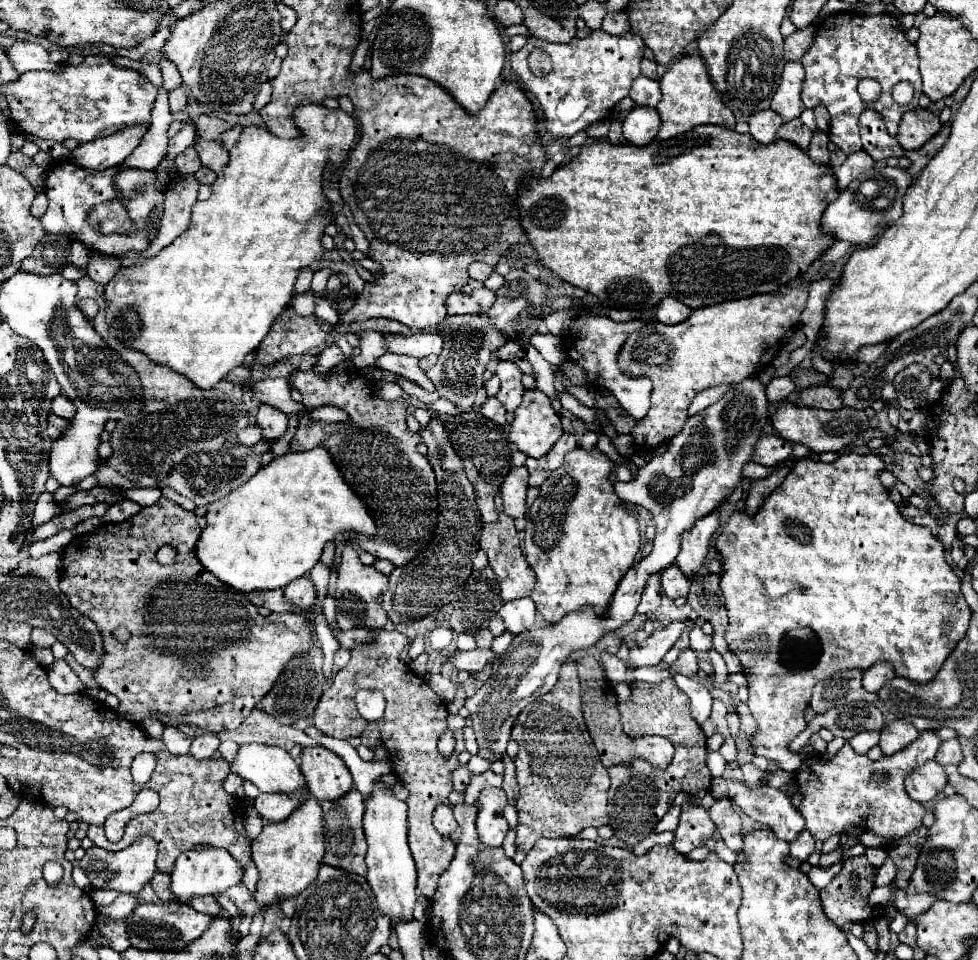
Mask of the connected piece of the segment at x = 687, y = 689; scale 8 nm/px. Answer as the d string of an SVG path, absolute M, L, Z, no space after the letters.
M675 674L675 676L672 677L677 686L679 686L679 688L687 694L689 700L691 700L691 704L689 704L691 716L693 716L699 724L703 724L703 722L709 718L709 714L711 714L711 704L713 704L713 698L711 698L709 688L701 682L681 674Z

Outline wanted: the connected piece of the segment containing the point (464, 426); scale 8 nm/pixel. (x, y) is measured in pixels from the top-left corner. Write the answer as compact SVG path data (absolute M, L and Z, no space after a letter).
M425 406L425 410L433 418L439 418L441 424L445 424L445 428L449 432L449 440L453 444L453 450L463 460L465 474L475 488L477 506L479 506L483 522L497 522L497 512L495 512L493 498L499 492L501 480L511 470L511 452L513 452L513 444L507 440L507 430L493 424L491 420L487 420L485 416L481 416L477 412L467 412L467 414L461 414L461 416L449 416L449 414L439 414L437 410L431 410L429 406Z

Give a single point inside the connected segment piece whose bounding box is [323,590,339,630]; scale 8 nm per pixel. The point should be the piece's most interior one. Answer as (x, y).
(329, 603)

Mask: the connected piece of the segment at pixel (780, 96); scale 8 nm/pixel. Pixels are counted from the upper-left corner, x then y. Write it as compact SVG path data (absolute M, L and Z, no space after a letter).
M787 62L783 68L781 84L771 100L771 110L777 112L783 122L799 118L805 110L801 102L801 84L803 84L803 66L801 62Z

